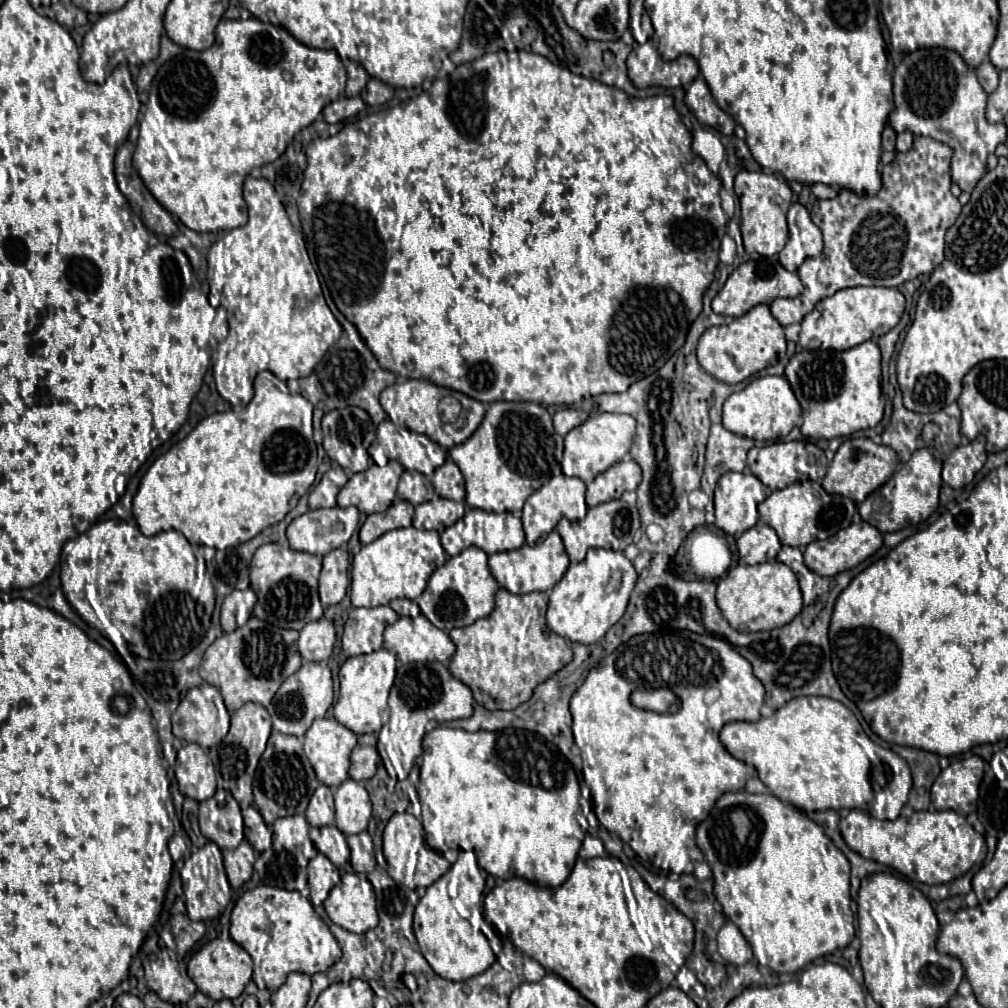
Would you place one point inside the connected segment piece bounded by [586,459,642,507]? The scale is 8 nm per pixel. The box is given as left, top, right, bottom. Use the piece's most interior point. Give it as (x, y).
(624, 476)

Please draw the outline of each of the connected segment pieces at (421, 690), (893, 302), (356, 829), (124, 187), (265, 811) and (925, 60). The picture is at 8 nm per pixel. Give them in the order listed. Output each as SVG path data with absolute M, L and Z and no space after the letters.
M440 661L430 663L408 663L398 665L396 679L390 689L390 723L379 733L377 749L386 769L395 770L398 780L408 777L414 766L414 759L422 753L422 737L426 733L426 725L432 720L442 723L454 719L466 719L474 711L472 691L458 679L454 679L446 665Z
M848 287L822 299L812 313L802 319L798 345L802 349L834 349L846 351L874 335L884 335L896 327L904 311L904 295L894 287Z
M346 779L334 791L336 803L336 827L348 837L366 831L372 817L372 803L368 791L354 779Z
M124 143L114 159L114 171L116 171L116 183L122 195L128 199L132 211L142 219L142 223L160 237L172 237L178 233L176 221L170 217L170 213L150 195L146 185L142 183L140 175L132 167L132 153L134 145Z
M272 731L266 751L260 757L258 771L254 777L254 803L260 811L260 815L266 819L266 825L272 825L278 817L288 817L288 815L302 815L308 807L310 795L318 787L318 777L304 755L302 741L296 739L294 735L284 735L278 731Z
M920 49L904 55L894 71L894 111L888 123L896 133L910 131L928 135L952 149L950 177L962 191L972 193L986 171L986 157L1006 141L1006 127L986 121L986 93L976 73L966 67L962 57L948 49Z

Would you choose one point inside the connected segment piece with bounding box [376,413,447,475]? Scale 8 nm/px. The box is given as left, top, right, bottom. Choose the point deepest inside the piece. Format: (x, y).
(415, 452)

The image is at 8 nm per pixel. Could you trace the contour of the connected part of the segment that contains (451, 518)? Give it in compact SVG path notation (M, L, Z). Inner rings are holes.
M434 497L432 501L426 501L416 507L412 525L416 529L436 530L441 533L446 527L454 525L462 515L464 515L464 503Z

